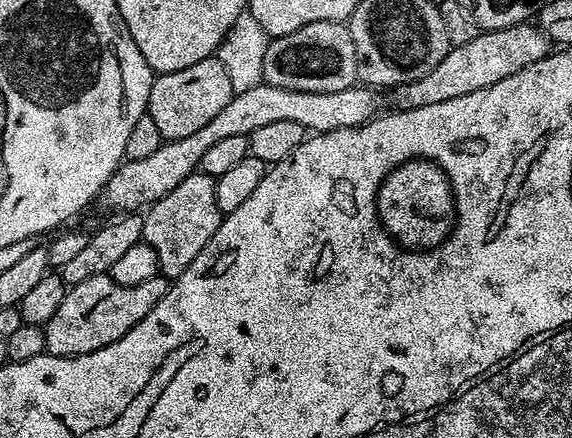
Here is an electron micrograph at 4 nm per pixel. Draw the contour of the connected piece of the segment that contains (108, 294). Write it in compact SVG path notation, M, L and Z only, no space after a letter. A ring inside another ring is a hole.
M108 273L90 275L90 279L82 279L82 283L71 286L62 299L62 307L50 315L50 319L42 326L46 335L46 350L59 357L86 355L90 351L98 351L126 335L130 327L134 327L166 295L170 281L163 275L157 275L134 286L123 286Z

